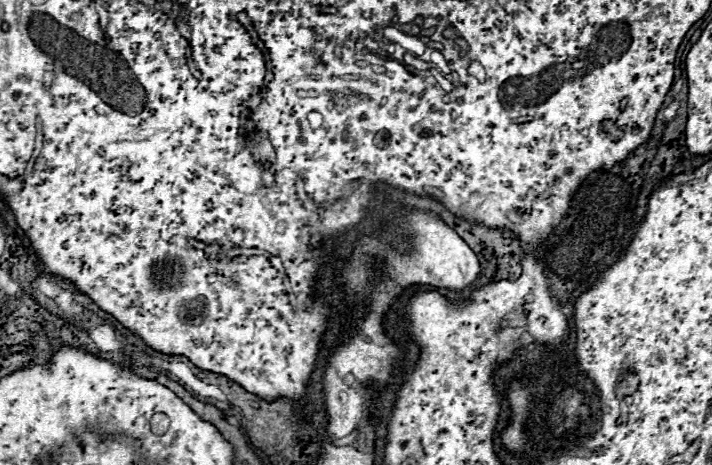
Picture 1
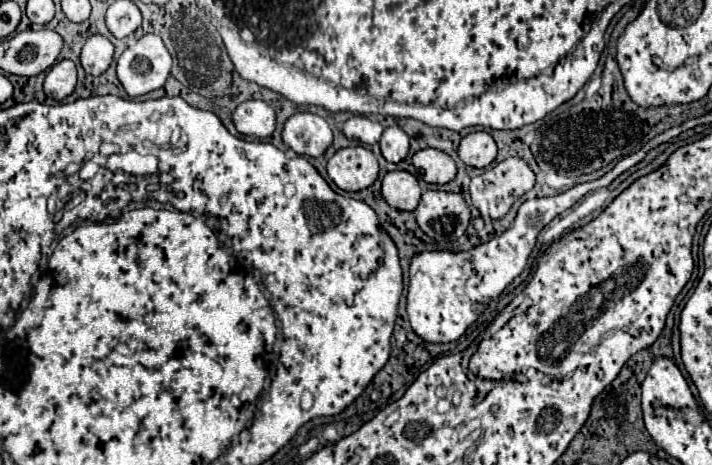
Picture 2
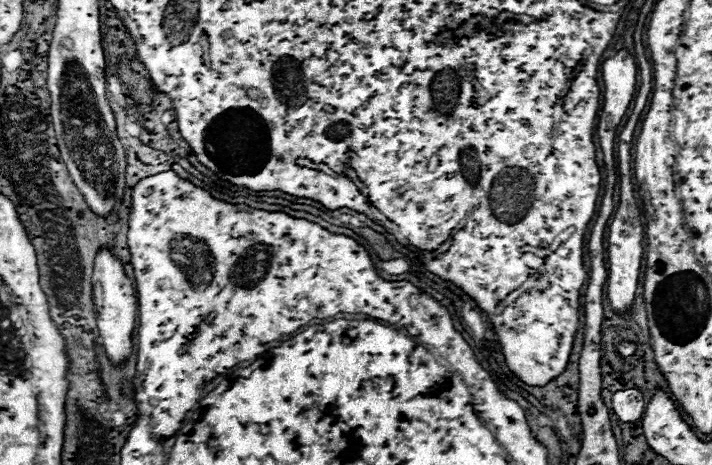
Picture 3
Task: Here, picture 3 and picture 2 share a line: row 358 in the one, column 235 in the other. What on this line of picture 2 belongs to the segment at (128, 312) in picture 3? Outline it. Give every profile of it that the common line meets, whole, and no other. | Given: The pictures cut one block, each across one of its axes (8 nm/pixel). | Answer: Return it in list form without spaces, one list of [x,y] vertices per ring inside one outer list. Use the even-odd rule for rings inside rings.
[[[262,100],[242,102],[232,114],[234,126],[240,134],[252,138],[268,138],[276,128],[274,110]]]

